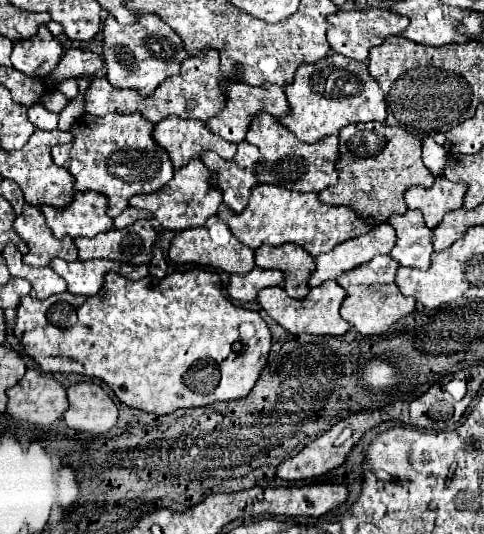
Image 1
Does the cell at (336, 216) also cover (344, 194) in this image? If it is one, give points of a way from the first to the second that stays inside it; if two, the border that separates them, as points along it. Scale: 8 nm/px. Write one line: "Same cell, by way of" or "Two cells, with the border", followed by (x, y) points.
Two cells, with the border (319, 192), (320, 201), (324, 205), (345, 205), (346, 207), (351, 207), (360, 217), (377, 221), (379, 224)

